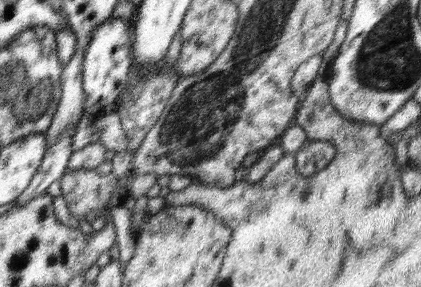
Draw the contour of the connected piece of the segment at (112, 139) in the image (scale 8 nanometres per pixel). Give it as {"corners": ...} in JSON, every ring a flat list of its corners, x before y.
{"corners":[[108,108,95,117,95,132,99,133,98,141,106,150,116,153,127,150,128,139,114,108]]}

